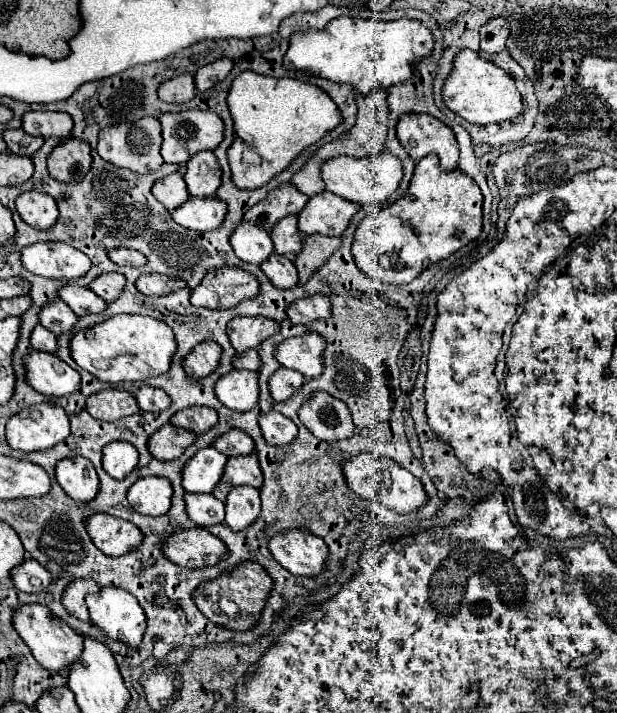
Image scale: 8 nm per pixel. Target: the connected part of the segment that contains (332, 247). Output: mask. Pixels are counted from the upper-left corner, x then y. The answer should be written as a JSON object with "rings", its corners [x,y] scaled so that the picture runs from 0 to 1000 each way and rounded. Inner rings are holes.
{"rings":[[[493,331],[489,351],[480,356],[480,379],[483,393],[489,398],[499,396],[509,379],[515,379],[551,345],[551,334],[532,334],[532,331]]]}

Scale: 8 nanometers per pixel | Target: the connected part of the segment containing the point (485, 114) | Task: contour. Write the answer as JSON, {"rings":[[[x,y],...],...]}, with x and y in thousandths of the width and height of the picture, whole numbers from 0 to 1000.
{"rings":[[[749,70],[739,76],[733,98],[716,123],[716,140],[736,160],[765,174],[833,168],[846,157],[846,135],[836,123],[836,115],[814,95],[778,81],[765,70]]]}

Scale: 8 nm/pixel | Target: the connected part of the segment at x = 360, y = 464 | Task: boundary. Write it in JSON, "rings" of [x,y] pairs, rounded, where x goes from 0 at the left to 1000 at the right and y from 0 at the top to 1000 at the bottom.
{"rings":[[[603,634],[574,637],[571,642],[564,642],[564,648],[558,648],[558,670],[561,670],[564,684],[574,693],[606,701],[606,704],[613,704],[626,712],[635,712],[642,718],[652,718],[652,721],[677,715],[690,707],[690,690],[687,690],[681,673],[674,668],[668,668],[658,656],[635,648],[635,642],[609,640]]]}

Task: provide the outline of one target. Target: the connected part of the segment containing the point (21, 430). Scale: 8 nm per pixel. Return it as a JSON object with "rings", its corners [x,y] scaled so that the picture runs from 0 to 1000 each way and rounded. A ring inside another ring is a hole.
{"rings":[[[68,564],[26,578],[10,595],[10,617],[23,631],[75,631],[113,609],[113,589],[100,569]]]}

